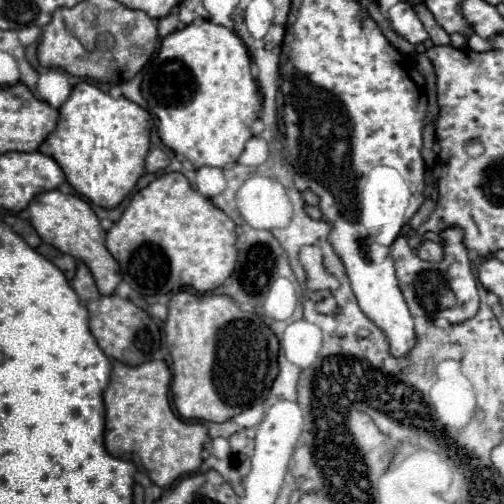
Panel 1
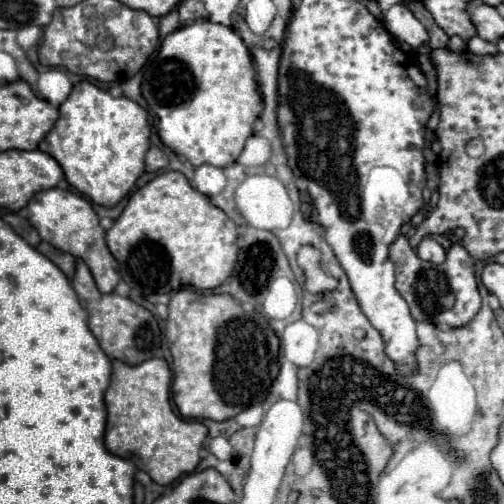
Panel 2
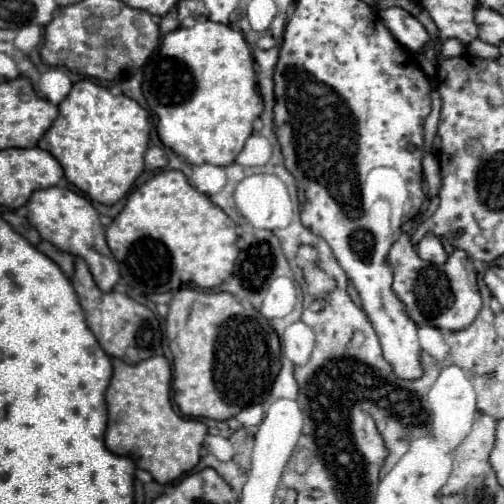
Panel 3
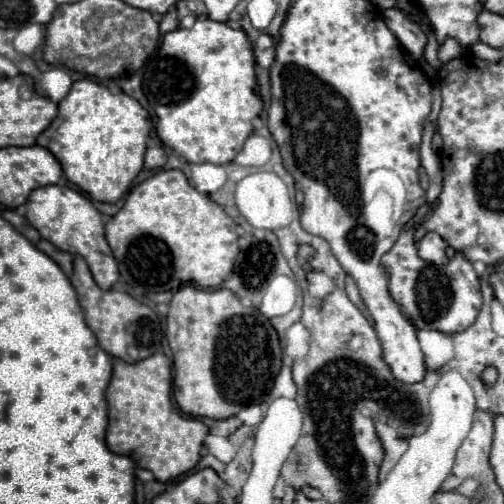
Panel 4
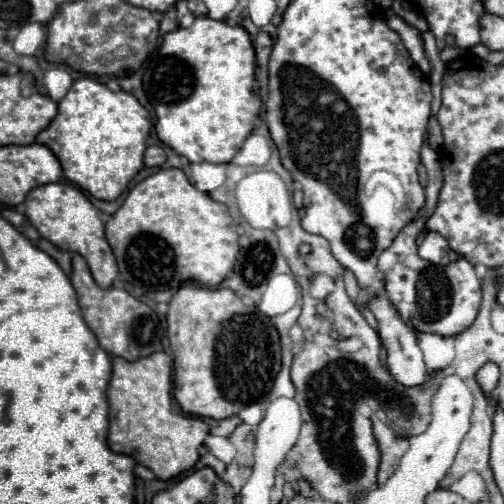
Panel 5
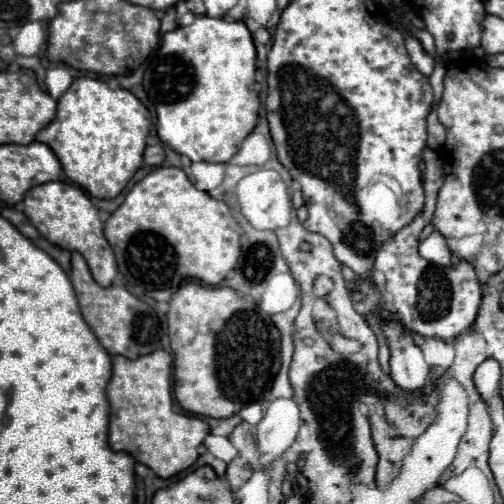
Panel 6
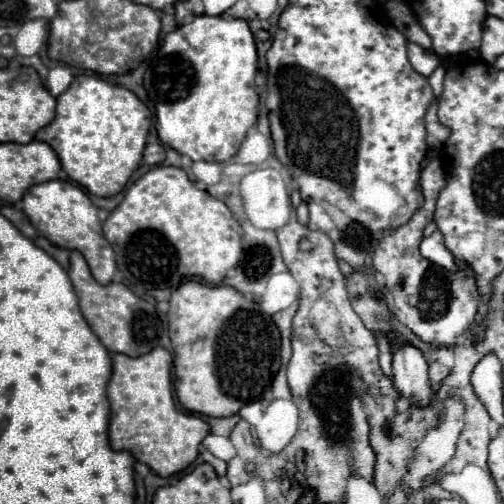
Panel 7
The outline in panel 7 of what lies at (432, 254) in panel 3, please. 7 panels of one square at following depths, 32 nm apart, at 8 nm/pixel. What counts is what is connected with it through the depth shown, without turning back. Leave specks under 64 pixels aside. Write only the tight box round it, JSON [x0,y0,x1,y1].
[420,230,456,272]

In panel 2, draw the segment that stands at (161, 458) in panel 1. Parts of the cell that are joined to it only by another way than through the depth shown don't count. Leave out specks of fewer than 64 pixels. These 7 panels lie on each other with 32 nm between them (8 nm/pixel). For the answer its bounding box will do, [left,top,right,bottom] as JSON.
[104,358,208,486]

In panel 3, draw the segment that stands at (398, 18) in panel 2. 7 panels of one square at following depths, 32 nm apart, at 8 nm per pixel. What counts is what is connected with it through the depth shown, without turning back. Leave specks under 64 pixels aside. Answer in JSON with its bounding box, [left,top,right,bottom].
[380,6,430,54]

